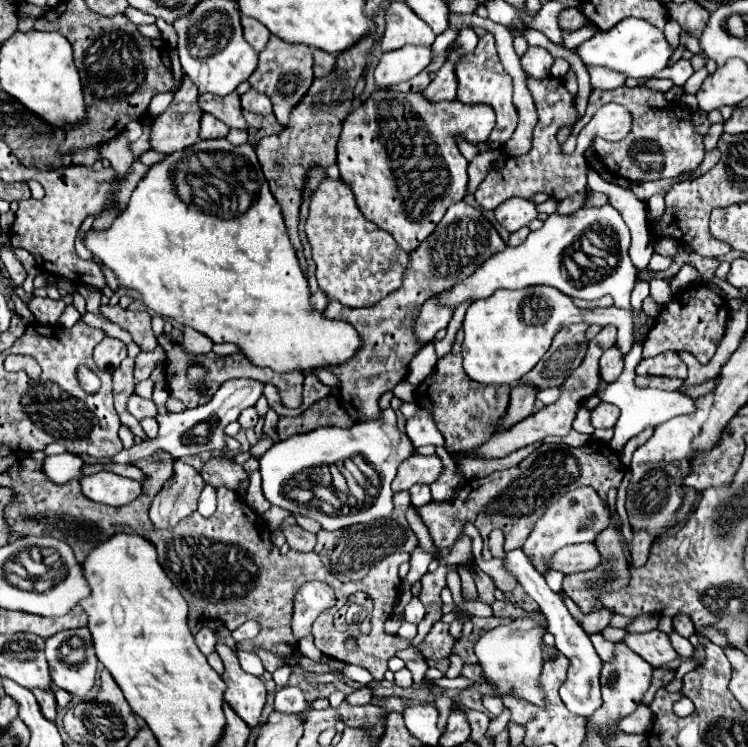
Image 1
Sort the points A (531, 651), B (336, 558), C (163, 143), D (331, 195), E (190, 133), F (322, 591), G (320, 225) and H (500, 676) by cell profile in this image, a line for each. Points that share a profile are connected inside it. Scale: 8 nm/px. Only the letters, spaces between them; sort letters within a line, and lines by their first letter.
A H
B
C E
D G
F

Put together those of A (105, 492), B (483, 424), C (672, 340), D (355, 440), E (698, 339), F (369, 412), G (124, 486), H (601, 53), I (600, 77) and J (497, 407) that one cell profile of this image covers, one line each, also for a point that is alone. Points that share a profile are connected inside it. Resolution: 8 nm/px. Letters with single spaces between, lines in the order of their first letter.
A G
B J
C E
D
F
H
I

